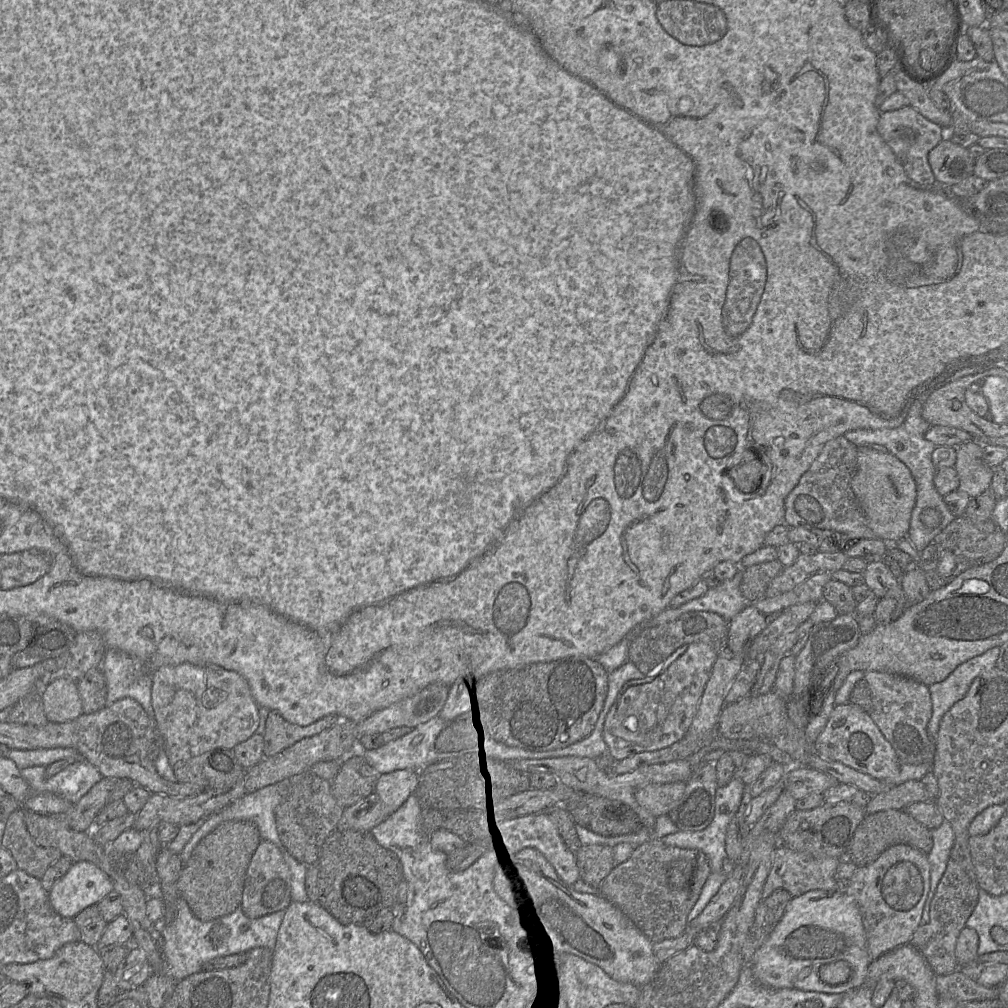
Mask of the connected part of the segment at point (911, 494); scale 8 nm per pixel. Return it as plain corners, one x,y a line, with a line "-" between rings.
870,446
858,447
857,467
850,485
876,538
893,543
906,536
915,504
916,486
908,468
895,455

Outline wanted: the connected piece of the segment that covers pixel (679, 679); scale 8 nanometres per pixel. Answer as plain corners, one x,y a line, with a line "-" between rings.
695,642
655,677
626,682
611,707
604,724
603,737
608,754
621,760
644,751
655,751
682,740
700,704
717,654
712,646

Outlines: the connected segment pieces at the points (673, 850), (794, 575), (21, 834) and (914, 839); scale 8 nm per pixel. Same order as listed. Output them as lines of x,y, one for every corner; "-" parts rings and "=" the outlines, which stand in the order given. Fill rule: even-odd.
653,835
635,847
629,859
615,866
600,885
600,893
618,906
652,941
681,936
689,925
689,915
711,874
707,856
696,849
665,844
=
819,550
809,555
800,553
793,565
784,567
781,574
772,580
765,597
789,591
814,575
844,569
843,565
848,559
849,557
843,553
827,553
=
22,807
11,813
5,823
1,846
11,853
17,868
40,880
62,853
55,847
35,843
27,831
=
884,810
866,815
856,828
847,852
847,858
841,861
851,861
857,867
874,862
887,848
907,844
928,854
933,847
931,830
915,820
904,810

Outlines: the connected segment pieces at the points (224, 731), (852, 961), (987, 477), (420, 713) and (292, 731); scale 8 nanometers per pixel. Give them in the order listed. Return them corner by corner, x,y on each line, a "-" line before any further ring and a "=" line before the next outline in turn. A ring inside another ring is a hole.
183,663
161,666
151,674
156,729
171,766
215,748
233,749
257,730
259,706
247,681
237,672
215,665
=
812,890
792,898
781,921
758,949
750,966
755,979
769,988
841,994
865,983
871,962
856,901
841,890
-
841,960
850,964
849,979
838,985
823,982
819,978
820,967
=
973,440
956,448
955,470
959,477
956,491
975,497
990,489
994,468
983,459
983,444
=
439,683
431,684
415,695
357,722
356,734
359,738
401,726
413,729
439,714
448,693
448,686
=
271,710
264,731
264,757
274,756
305,737
314,736
335,725
338,716
327,715
315,722
300,726
289,723
277,711

